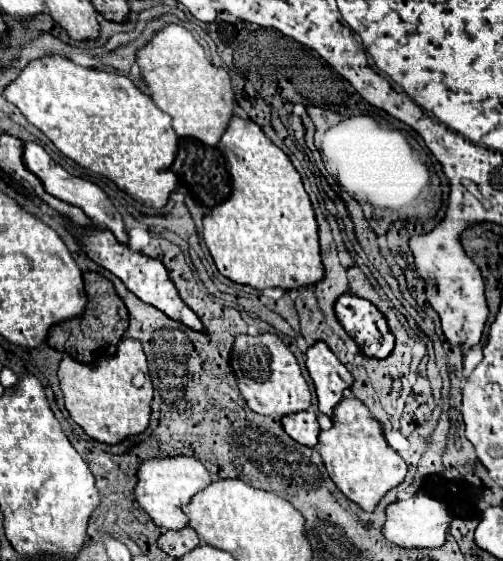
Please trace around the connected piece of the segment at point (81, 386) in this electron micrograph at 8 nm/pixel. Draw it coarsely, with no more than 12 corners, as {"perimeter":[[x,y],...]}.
{"perimeter":[[121,338],[57,376],[65,408],[91,438],[115,444],[147,428],[153,386],[139,340]]}

